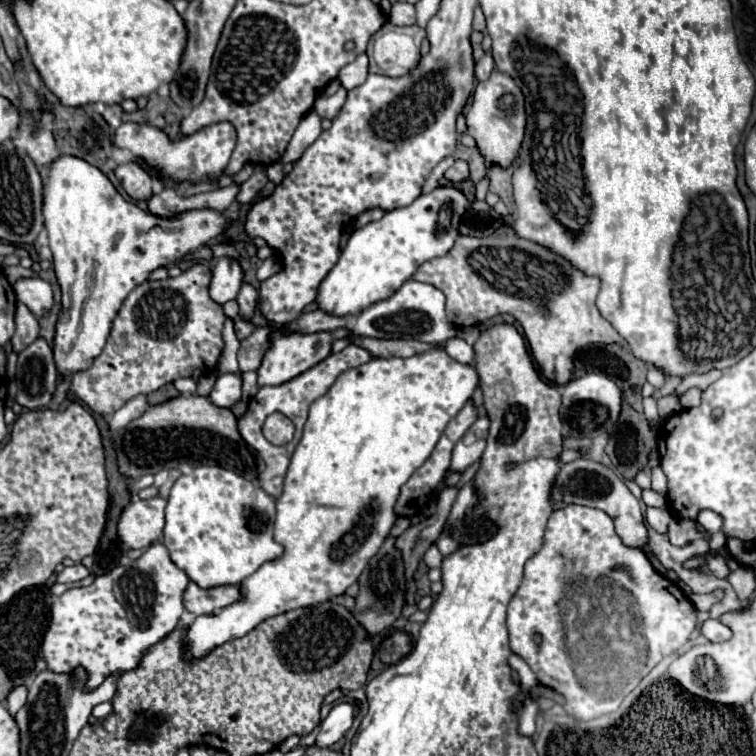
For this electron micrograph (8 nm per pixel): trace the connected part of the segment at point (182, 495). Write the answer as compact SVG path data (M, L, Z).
M196 467L190 475L182 475L170 491L166 505L164 545L172 563L180 567L198 587L210 589L220 585L240 585L260 565L276 561L284 555L284 547L274 541L274 519L276 501L260 485L222 467Z

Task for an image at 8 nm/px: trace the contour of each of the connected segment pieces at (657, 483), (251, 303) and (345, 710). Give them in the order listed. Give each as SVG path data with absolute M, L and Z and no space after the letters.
M660 465L652 467L652 489L654 489L656 493L664 495L664 497L666 497L666 493L668 493L668 479L666 479L666 475L664 475L664 471L662 471Z
M244 283L242 289L240 289L240 293L238 293L238 297L236 297L236 301L240 305L242 317L250 319L252 313L254 313L254 309L256 309L256 303L258 303L258 291L252 285Z
M338 703L330 709L328 717L320 725L320 733L316 737L316 743L320 747L330 747L332 743L340 741L344 733L352 727L354 721L354 705L352 703Z

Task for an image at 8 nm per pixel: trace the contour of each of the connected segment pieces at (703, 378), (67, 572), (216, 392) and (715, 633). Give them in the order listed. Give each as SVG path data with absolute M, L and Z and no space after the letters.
M710 369L708 373L694 373L694 375L688 375L678 387L676 391L686 391L690 387L700 387L700 389L706 389L710 383L714 383L714 379L718 379L722 375L720 369Z
M74 563L70 567L64 567L60 573L58 573L58 579L56 583L74 583L74 581L80 581L88 575L88 569L82 565L82 563Z
M226 373L216 379L216 385L208 397L216 407L232 407L234 403L240 401L240 387L242 387L240 375Z
M706 619L700 625L700 633L710 641L726 641L730 637L730 629L726 625L718 623L716 619Z

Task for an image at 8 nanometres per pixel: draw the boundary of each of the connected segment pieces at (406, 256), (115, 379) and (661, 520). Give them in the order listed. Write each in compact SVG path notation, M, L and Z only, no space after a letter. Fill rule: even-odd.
M438 185L434 191L418 195L412 205L388 211L380 221L374 221L356 229L350 235L348 245L340 253L338 263L322 281L318 289L318 297L316 297L318 305L326 313L332 313L332 315L354 315L354 313L360 313L364 307L390 297L398 287L402 287L402 283L412 279L412 275L424 261L430 261L434 257L444 257L454 247L454 241L460 235L458 231L460 219L468 209L470 209L470 201L460 189L456 189L454 185Z
M192 265L178 277L168 277L164 281L144 281L132 289L132 293L124 299L108 337L104 351L94 359L92 367L80 371L72 377L70 389L90 407L90 411L100 415L114 415L124 403L138 395L148 395L166 383L174 383L180 377L198 379L210 371L214 371L218 357L222 353L222 327L226 315L218 303L214 303L208 295L212 273L206 265Z
M648 507L646 509L646 521L652 529L656 529L658 533L666 533L668 531L668 523L670 523L670 513L666 509L656 509L656 507Z

